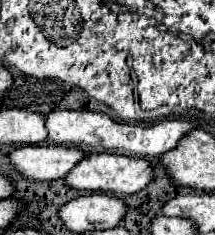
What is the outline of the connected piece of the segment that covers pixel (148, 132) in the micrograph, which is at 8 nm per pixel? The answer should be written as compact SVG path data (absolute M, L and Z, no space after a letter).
M61 110L61 112L51 112L47 114L47 130L49 130L49 144L59 144L59 146L101 146L105 150L113 152L123 152L131 156L161 156L181 142L183 136L187 136L191 130L197 126L185 120L163 120L155 126L137 126L137 124L121 124L115 122L109 114L99 114L99 112L89 112L89 110Z

